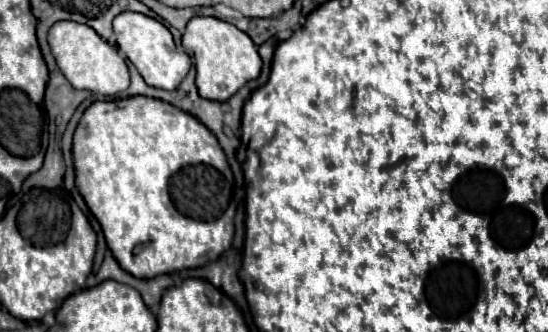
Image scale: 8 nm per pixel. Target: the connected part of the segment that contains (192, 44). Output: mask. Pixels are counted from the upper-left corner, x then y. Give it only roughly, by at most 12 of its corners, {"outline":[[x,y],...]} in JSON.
{"outline":[[193,17],[203,99],[227,101],[261,73],[251,37],[215,17]]}

